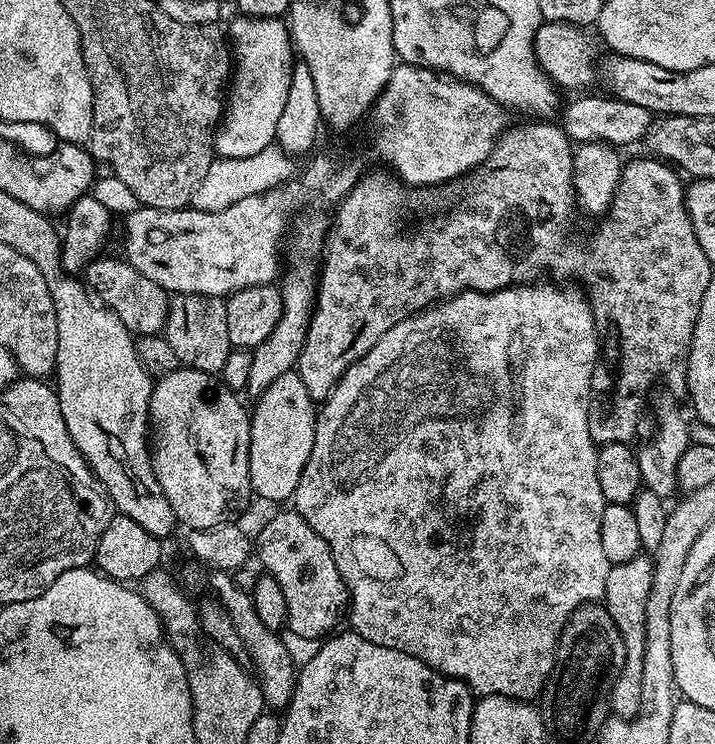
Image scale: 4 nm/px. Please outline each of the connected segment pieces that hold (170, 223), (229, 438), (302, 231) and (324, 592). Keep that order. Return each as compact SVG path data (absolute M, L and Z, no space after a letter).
M318 152L311 157L313 160L305 166L300 180L289 178L279 188L266 190L261 196L242 198L242 202L234 202L234 206L226 206L226 210L198 210L191 206L162 210L161 208L139 206L126 216L128 236L132 239L130 263L134 266L134 270L138 270L138 274L150 278L150 282L154 282L165 292L181 296L198 294L199 296L224 298L246 286L273 283L282 272L280 243L283 240L285 243L286 237L289 235L290 225L293 223L292 215L303 204L310 203L319 192L324 200L332 200L331 202L343 200L358 183L361 176L365 175L364 156L360 152Z
M177 366L152 385L148 407L154 447L152 469L185 529L231 524L253 495L250 486L249 409L240 405L241 397L225 386L213 373Z
M304 220L300 225L298 224L291 233L292 249L289 252L287 249L286 271L278 284L284 313L282 318L278 318L278 324L274 326L270 338L266 338L264 344L260 344L251 351L252 361L246 392L252 398L261 396L266 386L274 382L274 378L282 378L282 374L295 369L296 360L300 357L300 351L308 333L308 323L312 321L312 309L316 307L318 269L322 263L320 255L326 239L326 224L325 221L323 224L320 220Z
M294 510L276 512L261 526L260 533L255 533L254 552L258 560L260 556L259 567L267 575L272 576L274 582L278 582L278 586L282 586L282 595L286 598L286 610L288 611L287 631L302 634L302 638L314 638L315 640L327 637L337 627L335 624L345 615L350 597L348 587L338 574L338 568L334 566L330 546L326 546L324 539Z

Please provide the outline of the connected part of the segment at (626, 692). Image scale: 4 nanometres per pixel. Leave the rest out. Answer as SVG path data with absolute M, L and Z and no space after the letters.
M641 554L630 558L630 562L611 565L606 574L606 590L602 597L610 618L614 618L614 626L618 626L618 634L622 634L622 646L626 646L622 674L614 682L610 697L611 711L625 718L636 716L642 706L642 656L646 654L646 598L650 594L650 578L654 578L652 559L651 555Z

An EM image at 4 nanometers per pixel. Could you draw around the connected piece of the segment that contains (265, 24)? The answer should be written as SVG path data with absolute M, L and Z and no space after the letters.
M237 15L232 24L236 39L230 48L234 71L230 76L230 95L224 115L214 133L214 152L220 158L250 158L258 150L273 147L278 117L286 104L286 90L294 63L294 45L283 19L274 16Z

